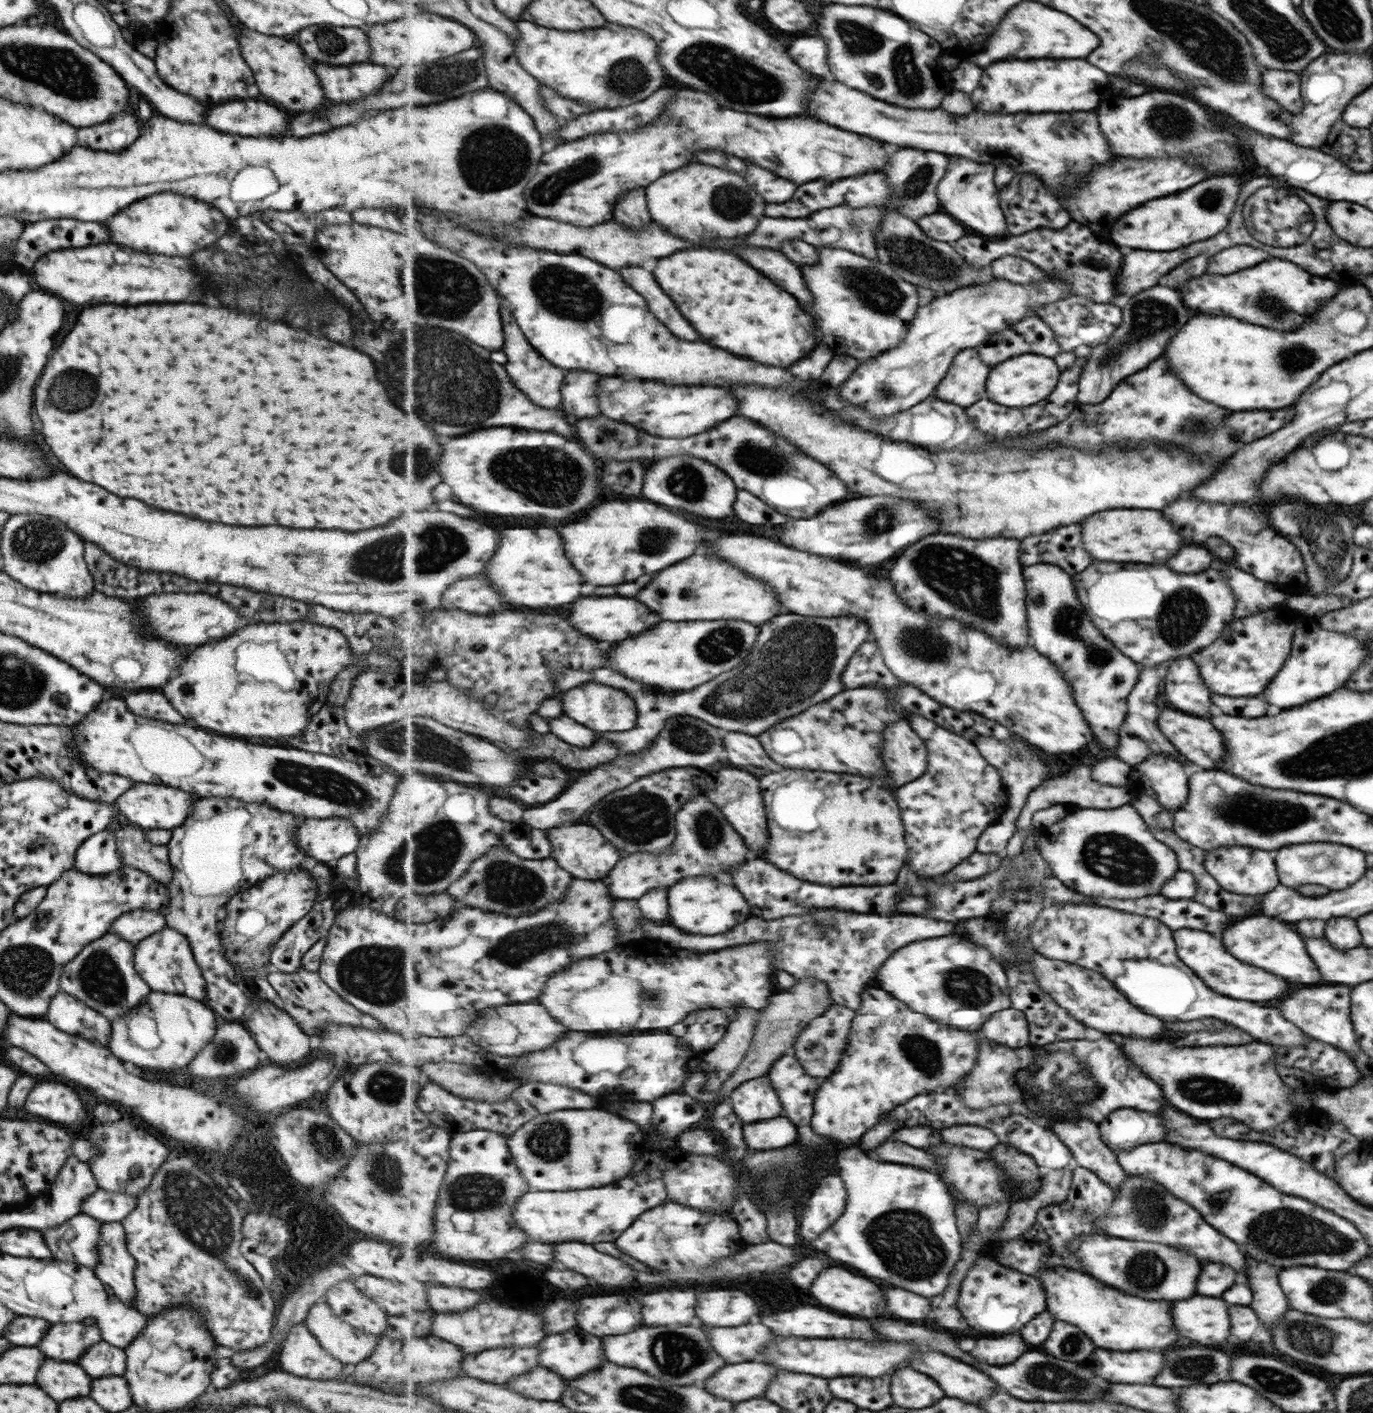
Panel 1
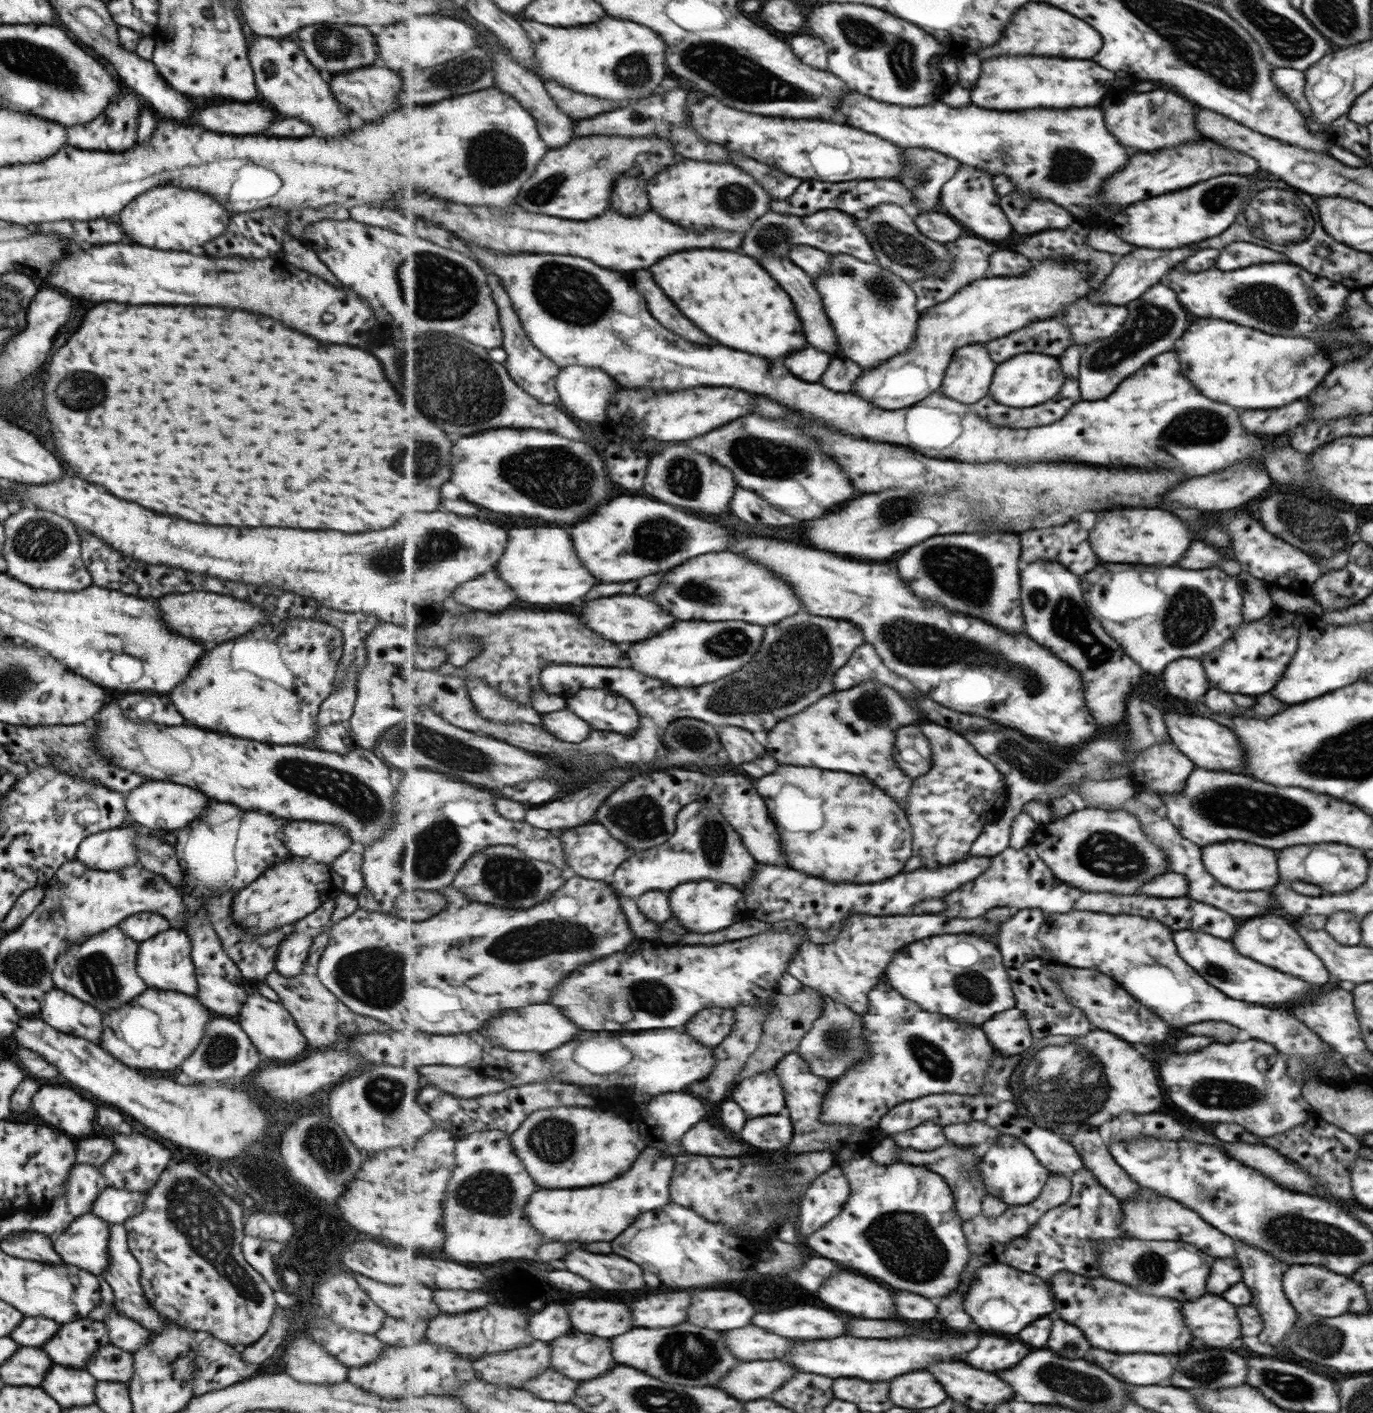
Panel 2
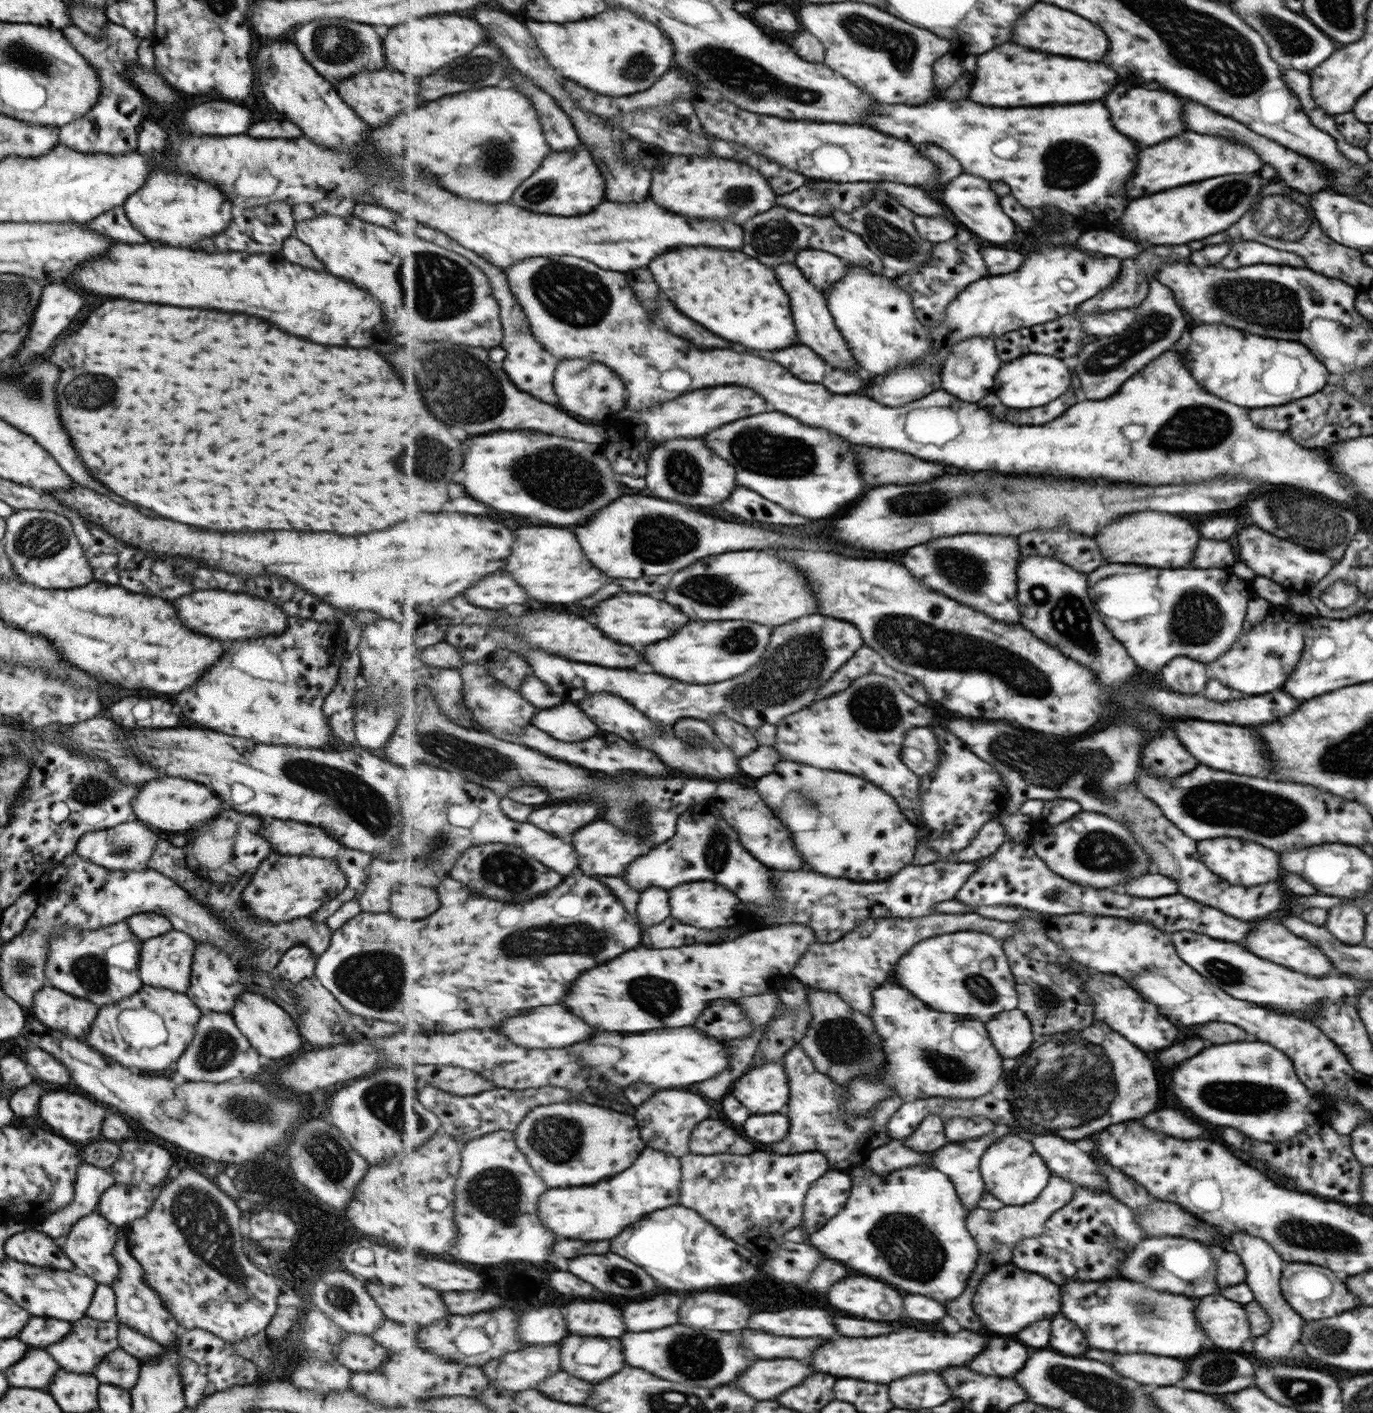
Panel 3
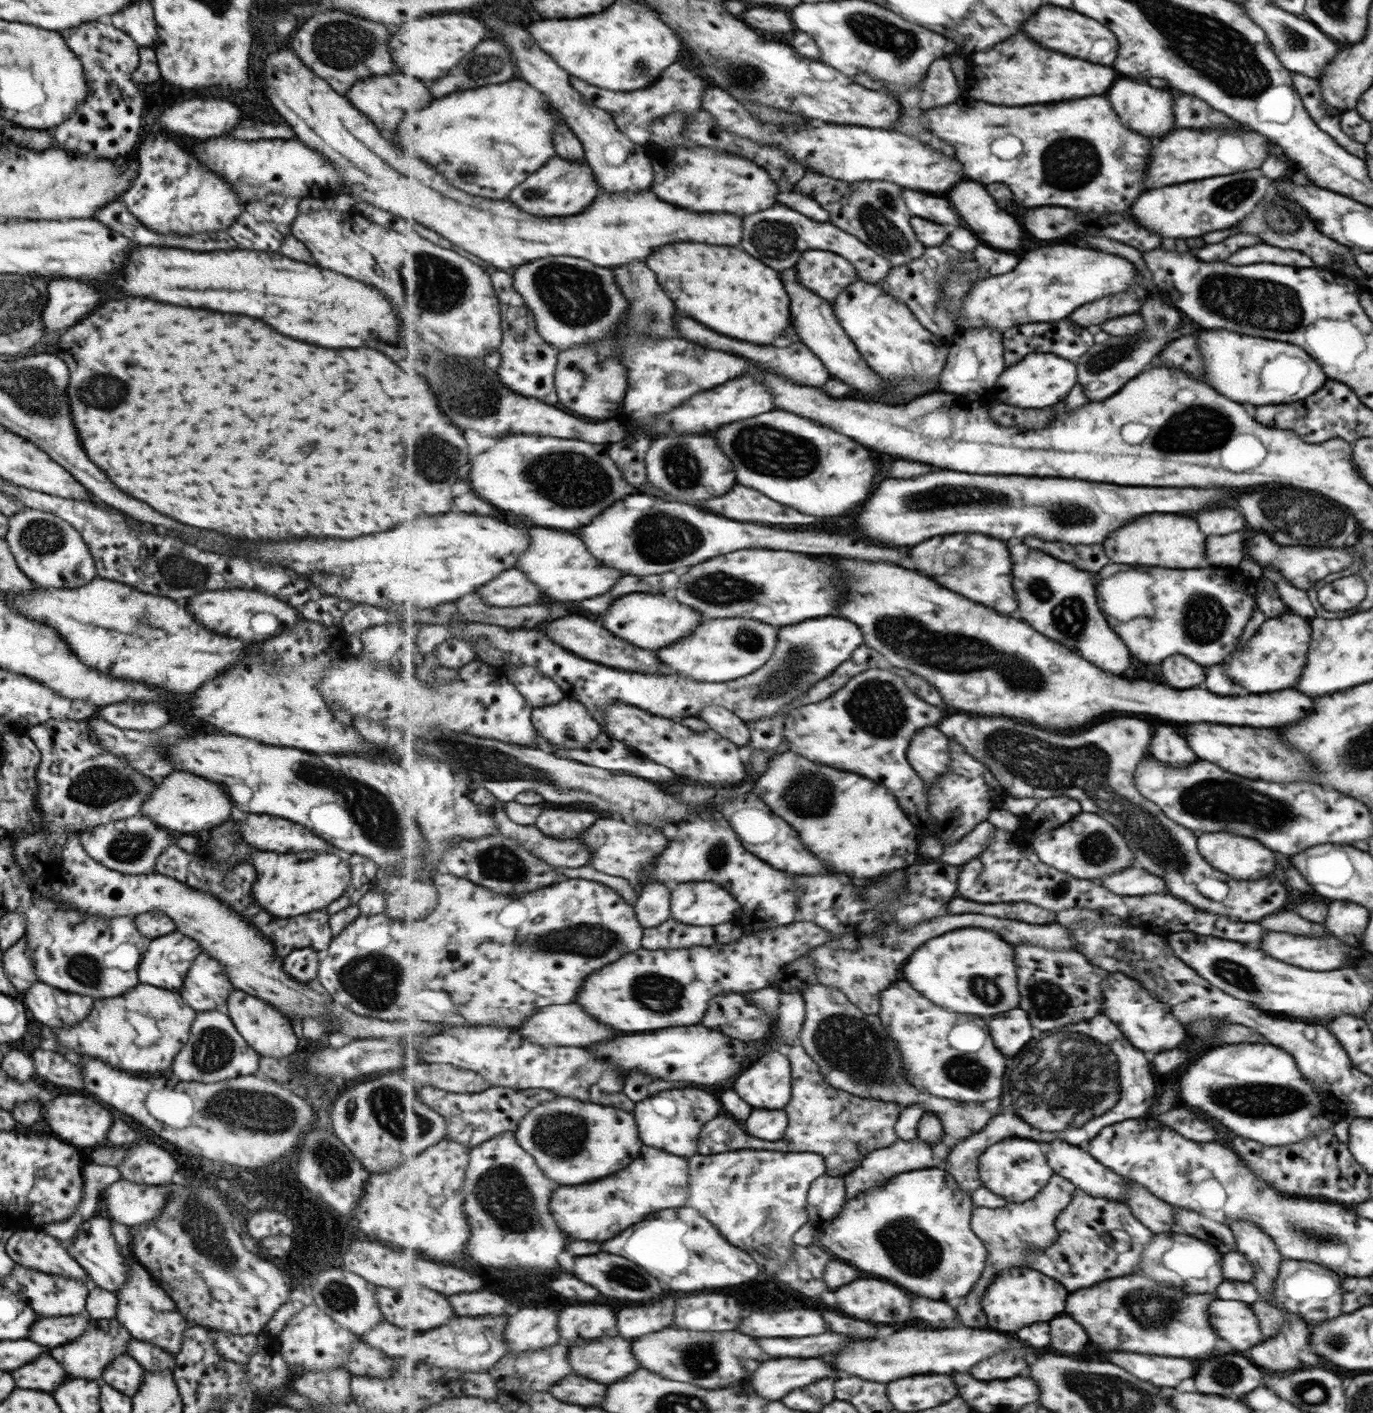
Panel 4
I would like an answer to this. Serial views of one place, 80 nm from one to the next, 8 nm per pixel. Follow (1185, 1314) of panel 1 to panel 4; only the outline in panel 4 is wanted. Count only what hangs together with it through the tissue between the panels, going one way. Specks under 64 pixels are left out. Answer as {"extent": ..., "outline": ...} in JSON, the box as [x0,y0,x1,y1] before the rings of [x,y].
{"extent":[1207,1298,1263,1350],"outline":[[[1216,1298],[1209,1304],[1207,1313],[1216,1335],[1234,1350],[1249,1350],[1263,1340],[1251,1303]]]}

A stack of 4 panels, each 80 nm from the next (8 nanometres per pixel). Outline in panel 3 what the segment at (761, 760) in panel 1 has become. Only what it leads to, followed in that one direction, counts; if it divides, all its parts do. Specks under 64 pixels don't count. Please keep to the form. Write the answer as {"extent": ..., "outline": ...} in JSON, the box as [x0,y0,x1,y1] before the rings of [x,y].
{"extent":[709,714,760,759],"outline":[[[718,714],[709,722],[716,730],[718,740],[732,748],[735,756],[739,759],[749,756],[760,747],[750,727],[735,722],[726,714]]]}

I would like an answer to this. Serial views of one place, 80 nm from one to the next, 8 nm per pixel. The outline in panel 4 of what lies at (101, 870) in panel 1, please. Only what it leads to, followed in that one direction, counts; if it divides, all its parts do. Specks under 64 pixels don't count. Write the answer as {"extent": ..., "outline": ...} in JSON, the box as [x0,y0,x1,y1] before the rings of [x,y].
{"extent":[77,814,173,875],"outline":[[[141,814],[107,824],[87,827],[77,834],[80,845],[89,858],[101,866],[126,875],[144,875],[154,872],[154,864],[161,851],[173,843],[173,833],[155,824]]]}

